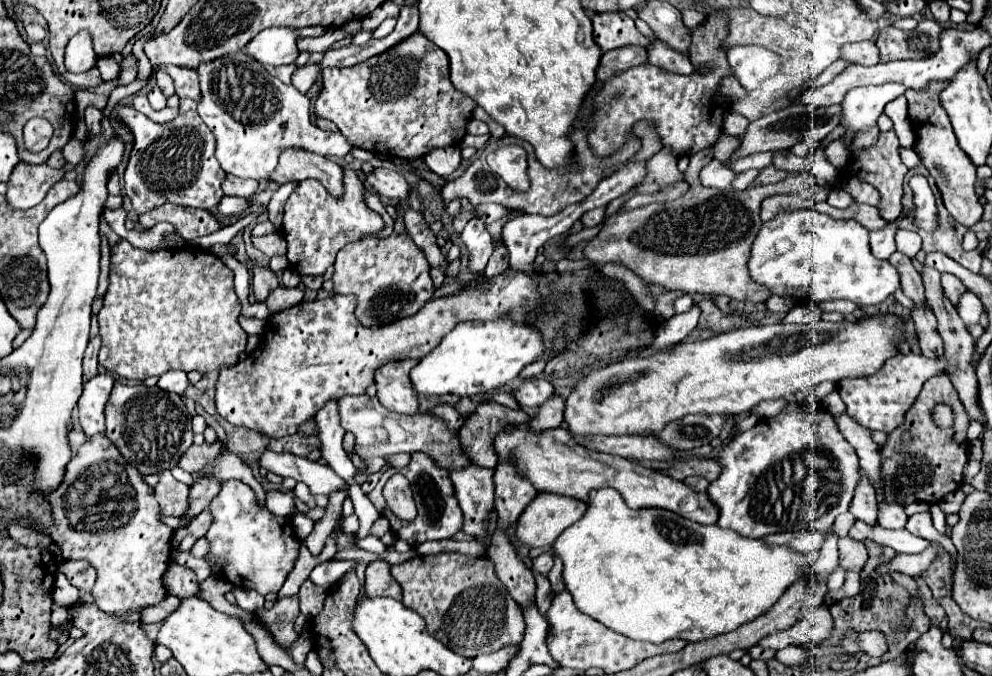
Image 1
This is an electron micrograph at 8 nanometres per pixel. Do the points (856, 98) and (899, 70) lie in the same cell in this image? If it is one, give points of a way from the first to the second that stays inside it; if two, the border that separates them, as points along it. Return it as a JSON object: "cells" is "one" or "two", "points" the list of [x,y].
{"cells":"two","points":[[840,104],[842,98],[851,89],[854,89],[855,87],[877,86],[884,85],[885,83],[898,83],[904,85],[906,89]]}

